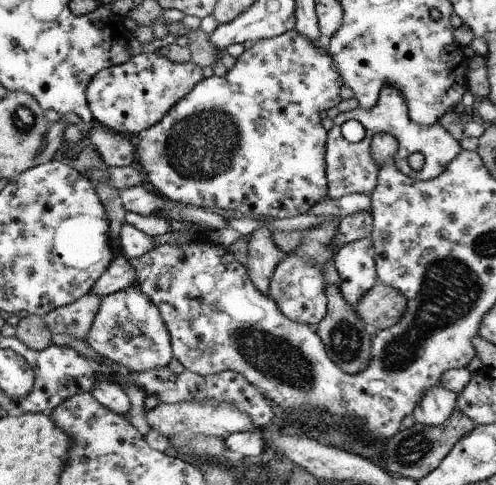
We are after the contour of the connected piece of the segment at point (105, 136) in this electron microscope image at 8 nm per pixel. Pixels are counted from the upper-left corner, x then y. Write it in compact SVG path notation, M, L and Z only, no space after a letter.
M92 123L89 128L91 146L104 164L111 167L136 165L136 149L130 143L129 136L118 134L98 123Z

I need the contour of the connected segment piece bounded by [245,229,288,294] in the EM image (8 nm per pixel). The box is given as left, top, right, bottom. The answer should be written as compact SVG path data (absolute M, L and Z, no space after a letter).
M258 229L251 234L248 238L248 262L245 264L252 282L266 294L277 264L288 258L288 253L276 246L271 232L268 229Z

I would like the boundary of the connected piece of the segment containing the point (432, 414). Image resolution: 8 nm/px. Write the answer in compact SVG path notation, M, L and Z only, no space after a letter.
M441 385L430 387L413 410L414 418L423 425L442 424L457 408L458 395Z

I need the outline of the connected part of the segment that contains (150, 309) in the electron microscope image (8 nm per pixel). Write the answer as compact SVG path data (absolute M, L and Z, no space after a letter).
M136 283L101 298L85 342L119 371L126 368L141 373L161 369L173 357L171 338L160 310Z

